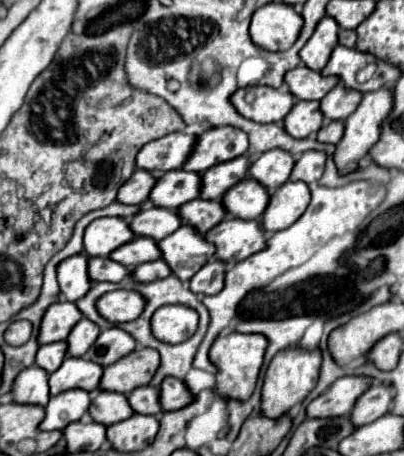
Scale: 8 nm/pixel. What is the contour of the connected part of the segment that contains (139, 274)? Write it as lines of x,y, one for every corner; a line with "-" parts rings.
163,259
149,261
149,263
137,265
137,267
133,269
133,279
135,279
135,281
141,281
141,283
157,281
157,279
163,279
163,277
169,277
169,275
171,275
171,267
169,267

